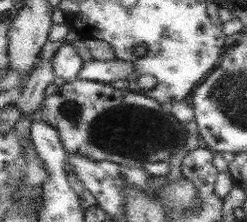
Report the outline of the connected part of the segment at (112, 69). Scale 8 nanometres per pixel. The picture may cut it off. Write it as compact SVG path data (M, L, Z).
M117 58L110 61L91 59L83 63L77 80L91 80L91 82L111 83L115 80L124 80L135 72L129 62Z

